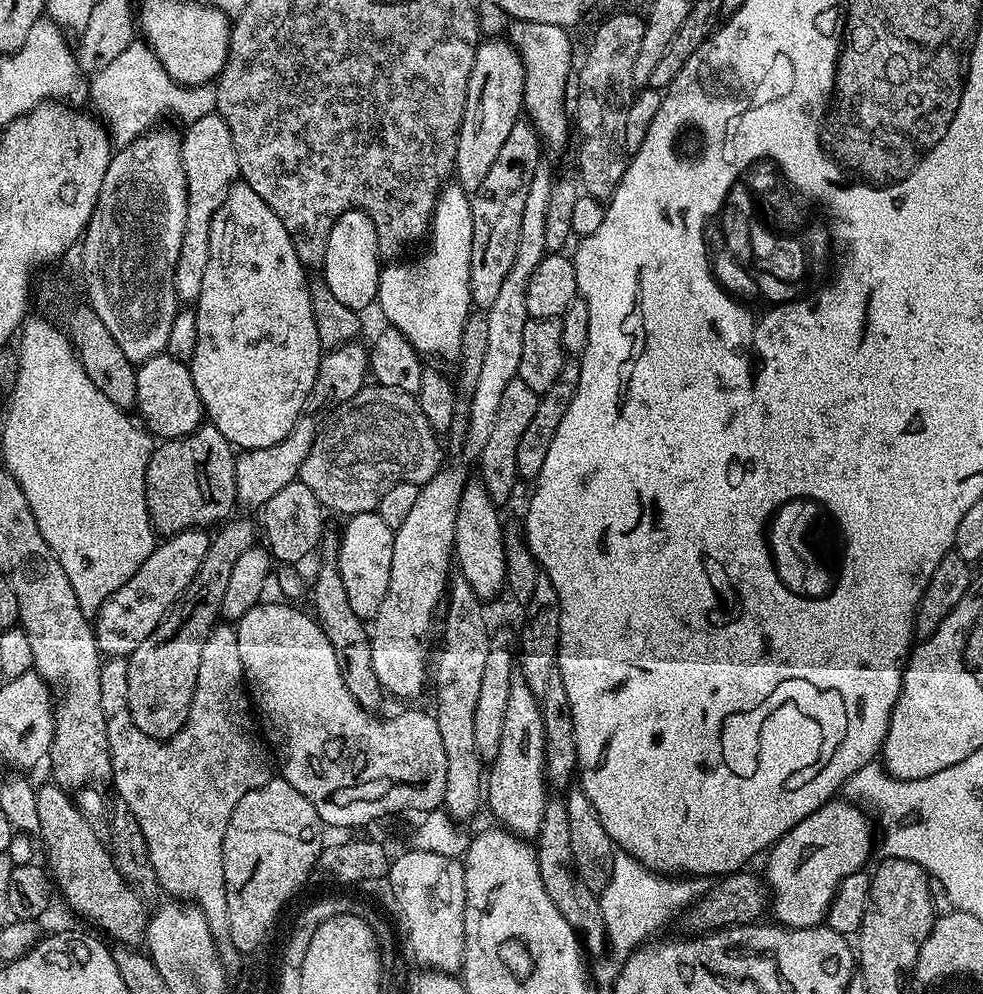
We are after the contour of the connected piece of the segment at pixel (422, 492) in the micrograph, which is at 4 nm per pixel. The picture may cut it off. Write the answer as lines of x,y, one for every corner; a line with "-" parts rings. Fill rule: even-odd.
462,464
445,465
434,478
421,485
408,517
393,531
390,583
386,597
372,618
370,644
372,664
385,693
414,698
430,676
428,634
432,612
443,599
450,578
448,570
455,547
457,506
470,473

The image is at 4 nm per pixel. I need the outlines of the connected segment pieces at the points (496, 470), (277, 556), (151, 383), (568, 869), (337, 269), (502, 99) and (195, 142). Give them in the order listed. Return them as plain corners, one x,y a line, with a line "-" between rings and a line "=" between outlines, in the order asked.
515,378
506,390
503,391
502,400
499,403
497,421
490,433
489,441
481,450
478,463
480,463
479,479
483,480
490,498
495,500
497,505
504,506
504,503
512,496
512,491
518,485
516,474
516,459
518,458
518,438
522,438
526,426
530,426
530,421
534,418
534,410
538,410
540,397
537,392
530,390
526,382
=
300,479
290,482
290,486
282,486
270,502
266,502
262,509
264,515
264,532
262,528
262,538
265,538
266,547
272,553
273,561
280,560
284,566
296,566
299,560
304,560
308,555
315,553
321,547
321,543
326,536
324,531
324,515
326,509
323,504
314,498
314,490
306,486
=
167,354
150,358
137,367
135,411
140,412
143,427
161,441
190,434
206,420
198,390
194,390
191,367
185,361
175,360
=
550,798
546,802
540,833
534,837
534,847
538,858
538,874
542,874
542,886
546,886
550,902
558,906
558,914
570,922
589,953
605,951
608,935
602,922
600,898
590,890
590,886
586,886
586,882
582,882
582,878
578,878
578,870
574,870
574,853
570,850
570,818
566,818
563,799
=
352,208
344,212
334,222
326,242
326,254
322,265
322,283
342,302
342,306
350,306
357,310
373,307
378,294
378,282
382,257
378,246
378,234
374,222
367,212
=
488,38
476,45
474,66
470,70
470,82
466,90
466,110
460,133
456,135
455,183
471,194
482,186
490,166
498,159
510,130
524,112
524,68
520,56
512,44
504,38
=
219,114
200,118
183,129
180,149
182,150
182,170
186,174
186,228
182,234
182,248
178,250
178,262
174,270
174,286
176,298
180,302
195,302
202,290
202,278
206,275
206,261
210,259
210,222
212,215
219,210
224,195
233,184
237,183
240,164
236,161
234,138
230,134
230,126

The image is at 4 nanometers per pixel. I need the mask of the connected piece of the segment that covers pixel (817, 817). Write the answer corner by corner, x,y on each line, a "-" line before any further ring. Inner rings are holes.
833,798
818,810
814,810
814,814
802,818
798,826
794,826
777,844
772,845
767,853
768,865
765,866
763,875
770,893
770,916
772,912
771,919
775,923
785,928
814,928
825,923
828,907
842,878
861,871
872,848
874,852
874,824
870,816
868,821
867,815
869,813
861,805
844,798

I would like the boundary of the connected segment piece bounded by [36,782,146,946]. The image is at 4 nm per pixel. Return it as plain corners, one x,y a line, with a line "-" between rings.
47,783
36,788
40,823
38,836
43,851
44,848
48,851
46,864
59,895
60,892
64,895
78,915
89,916
109,941
116,940
112,942
120,946
139,945
146,927
145,901
139,892
124,883
103,842
94,834
94,830
90,830
90,822
86,822
84,815
76,809
73,797
59,784

